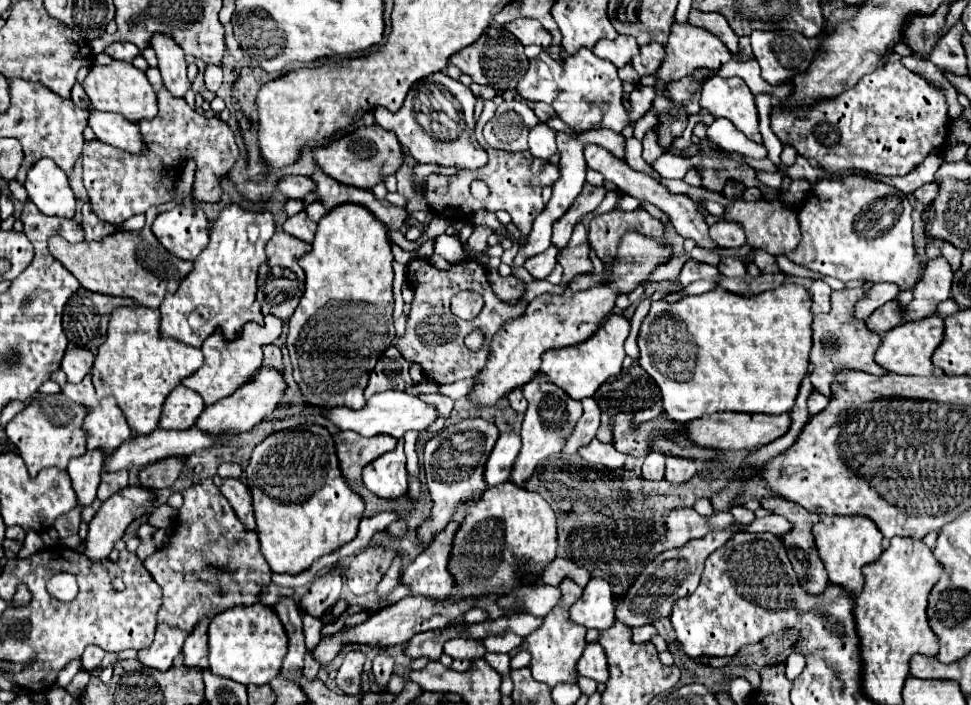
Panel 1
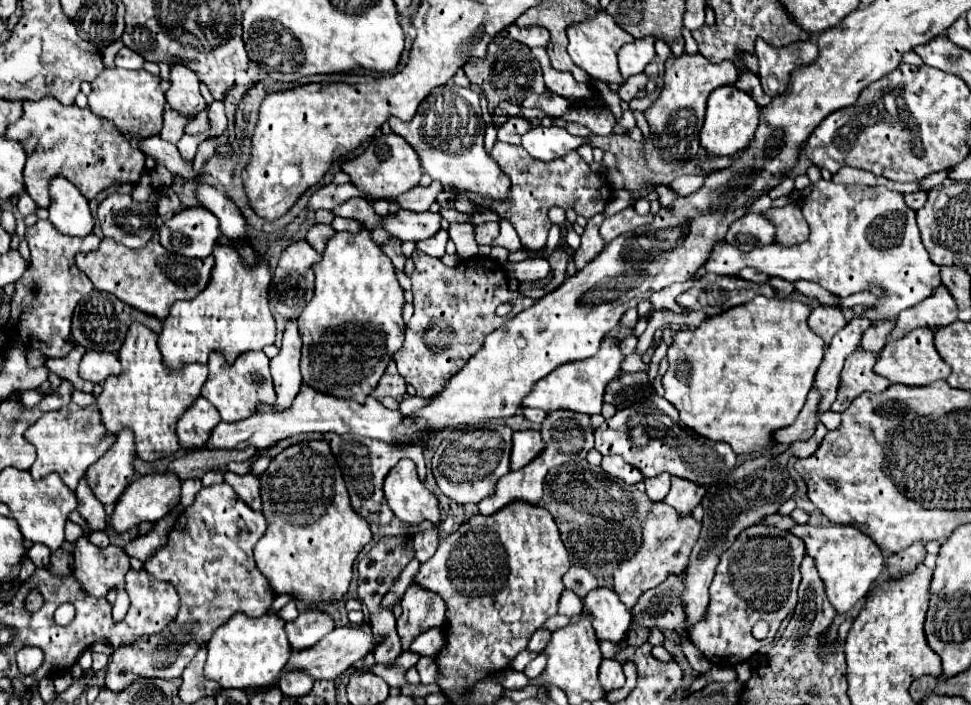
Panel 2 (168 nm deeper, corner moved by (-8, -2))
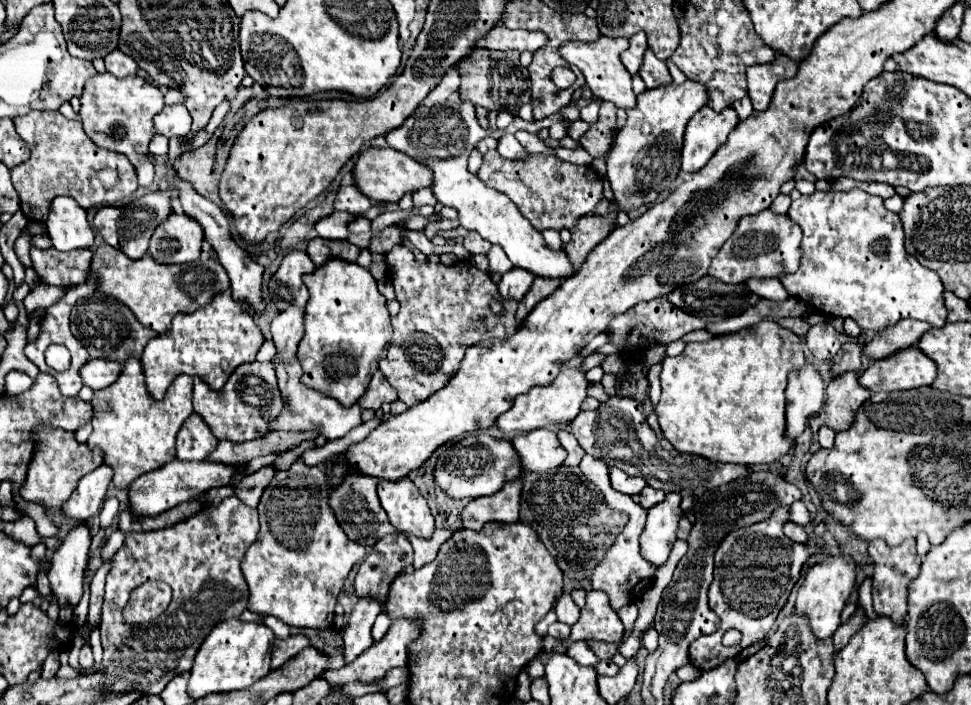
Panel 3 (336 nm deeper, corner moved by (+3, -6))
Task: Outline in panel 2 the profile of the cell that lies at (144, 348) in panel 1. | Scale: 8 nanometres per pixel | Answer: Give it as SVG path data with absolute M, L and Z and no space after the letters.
M141 322L131 324L117 356L121 362L121 374L109 376L99 394L101 420L107 432L117 434L121 428L131 428L135 432L137 456L147 462L175 454L179 450L175 422L199 396L201 386L207 380L207 364L185 364L179 370L167 368L157 348L157 334Z

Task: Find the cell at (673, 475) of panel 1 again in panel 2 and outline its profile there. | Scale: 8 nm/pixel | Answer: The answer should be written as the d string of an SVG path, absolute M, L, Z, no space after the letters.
M679 476L671 478L671 490L663 498L665 504L673 506L681 514L689 514L703 498L705 486L691 484L691 480L679 480Z

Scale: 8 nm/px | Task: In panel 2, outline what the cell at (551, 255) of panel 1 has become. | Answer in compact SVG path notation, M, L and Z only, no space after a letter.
M531 258L515 264L505 264L505 270L509 272L509 276L517 278L519 282L535 282L547 278L551 268L545 258Z

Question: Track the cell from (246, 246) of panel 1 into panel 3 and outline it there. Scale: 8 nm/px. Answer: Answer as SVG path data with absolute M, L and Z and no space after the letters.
M230 290L216 296L212 304L192 312L180 314L172 320L172 328L166 334L150 340L142 356L142 372L146 388L154 400L162 400L166 388L176 376L188 374L202 378L212 390L222 390L228 376L246 362L256 360L256 352L262 346L264 336L254 324L252 316L242 312L242 304L234 302Z

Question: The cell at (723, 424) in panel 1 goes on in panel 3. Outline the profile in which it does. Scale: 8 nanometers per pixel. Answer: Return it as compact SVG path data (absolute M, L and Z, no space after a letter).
M806 362L802 370L792 370L788 378L788 436L798 438L806 420L822 408L824 382L812 362Z

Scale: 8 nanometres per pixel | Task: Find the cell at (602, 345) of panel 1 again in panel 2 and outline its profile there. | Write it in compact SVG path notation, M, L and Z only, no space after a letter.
M605 336L599 352L591 356L591 360L583 360L583 364L561 364L559 368L555 368L555 372L551 372L551 376L545 376L543 380L539 380L533 392L523 400L523 406L541 408L541 410L567 408L567 410L575 410L575 412L583 412L591 416L599 414L603 406L605 386L611 380L615 380L615 376L619 376L623 360L625 356L621 352L621 342L617 338Z

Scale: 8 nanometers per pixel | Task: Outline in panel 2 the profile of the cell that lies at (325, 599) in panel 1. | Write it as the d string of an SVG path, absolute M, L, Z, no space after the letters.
M305 610L295 620L285 624L289 644L293 648L309 648L317 644L325 634L333 630L333 618L327 612L319 610Z

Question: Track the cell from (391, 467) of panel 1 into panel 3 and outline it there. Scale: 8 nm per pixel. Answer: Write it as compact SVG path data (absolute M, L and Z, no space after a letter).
M410 478L398 482L380 480L378 498L396 530L420 538L430 538L434 534L434 516L430 514L426 498Z

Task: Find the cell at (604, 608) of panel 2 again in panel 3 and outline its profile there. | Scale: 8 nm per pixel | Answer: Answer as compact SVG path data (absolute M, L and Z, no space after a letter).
M588 592L586 606L582 608L580 620L572 626L572 636L546 652L545 661L554 653L566 653L574 640L602 640L620 642L624 636L624 624L618 614L610 608L604 592Z

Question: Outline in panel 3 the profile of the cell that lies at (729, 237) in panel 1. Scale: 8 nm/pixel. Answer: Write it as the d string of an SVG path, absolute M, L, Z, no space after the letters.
M766 208L756 216L744 216L732 234L732 240L724 242L724 248L720 248L712 260L708 274L726 284L744 284L750 278L780 278L784 274L792 274L796 272L802 256L800 240L802 230L788 214L776 214Z

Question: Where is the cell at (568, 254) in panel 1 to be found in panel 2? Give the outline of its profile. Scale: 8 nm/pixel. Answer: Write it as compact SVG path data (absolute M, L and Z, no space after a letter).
M595 214L593 218L587 220L587 226L581 234L581 246L575 252L575 266L577 270L581 270L587 262L591 262L595 256L599 256L599 252L605 248L603 238L599 236L599 226L603 222L603 214Z

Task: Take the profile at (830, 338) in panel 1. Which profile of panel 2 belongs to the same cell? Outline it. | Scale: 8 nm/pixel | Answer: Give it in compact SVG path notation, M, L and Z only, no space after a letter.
M857 348L851 356L847 356L847 362L841 372L837 400L835 404L831 404L831 410L843 412L851 404L851 400L861 392L865 390L881 392L891 384L887 378L873 372L875 362L877 362L877 356L861 348Z

